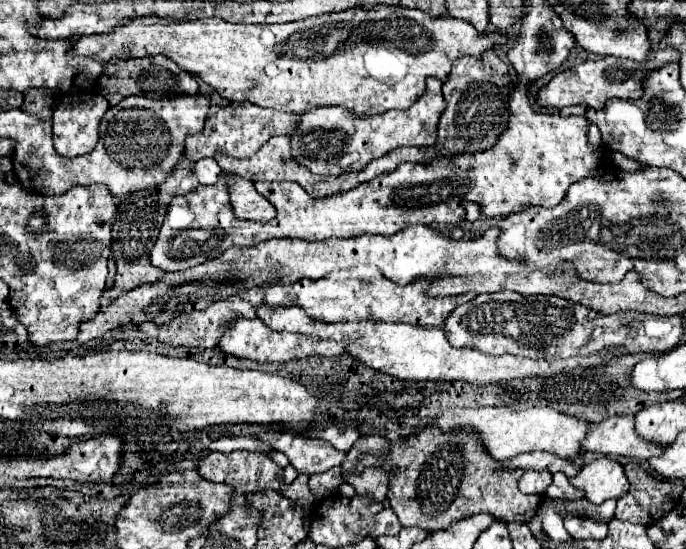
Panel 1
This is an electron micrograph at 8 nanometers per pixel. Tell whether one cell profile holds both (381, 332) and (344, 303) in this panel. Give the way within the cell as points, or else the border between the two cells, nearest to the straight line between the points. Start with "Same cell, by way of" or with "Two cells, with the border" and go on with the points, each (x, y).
Two cells, with the border (265, 306), (269, 308), (300, 306), (310, 319), (324, 323), (370, 320), (373, 322), (407, 323), (417, 326), (438, 327)

